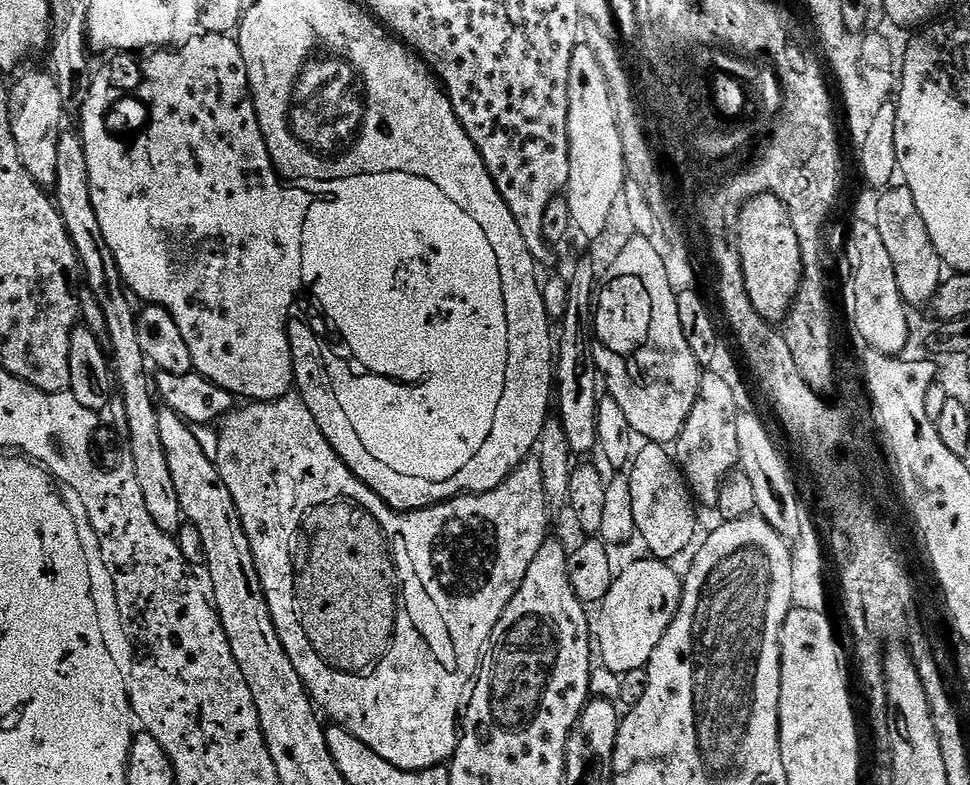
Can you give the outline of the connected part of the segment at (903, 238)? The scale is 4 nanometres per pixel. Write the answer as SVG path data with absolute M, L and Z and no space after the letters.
M906 186L889 187L879 193L875 201L877 206L875 228L885 243L890 254L894 274L897 276L901 298L905 305L927 305L936 295L937 288L942 283L940 268L942 261L930 234L926 230L926 222L922 222L922 214L918 214L918 206L914 202L914 194Z

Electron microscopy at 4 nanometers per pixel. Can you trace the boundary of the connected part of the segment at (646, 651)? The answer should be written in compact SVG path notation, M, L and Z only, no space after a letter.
M652 558L652 566L644 568L642 576L640 572L631 563L617 575L611 584L610 590L601 600L598 610L599 622L596 627L596 646L600 648L600 656L605 666L615 675L621 676L629 671L643 668L644 660L652 657L652 646L656 644L656 640L660 638L666 622L670 621L676 604L681 598L681 588L683 579L680 574L676 574L667 561Z

